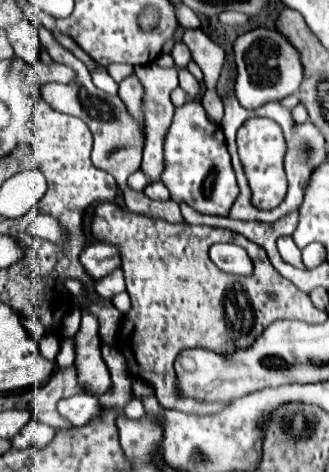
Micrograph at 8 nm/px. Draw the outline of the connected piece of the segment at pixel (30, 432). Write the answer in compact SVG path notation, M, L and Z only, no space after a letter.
M30 420L10 442L12 448L28 448L28 446L38 446L44 448L52 438L54 438L54 428L48 424L42 424L38 420Z

